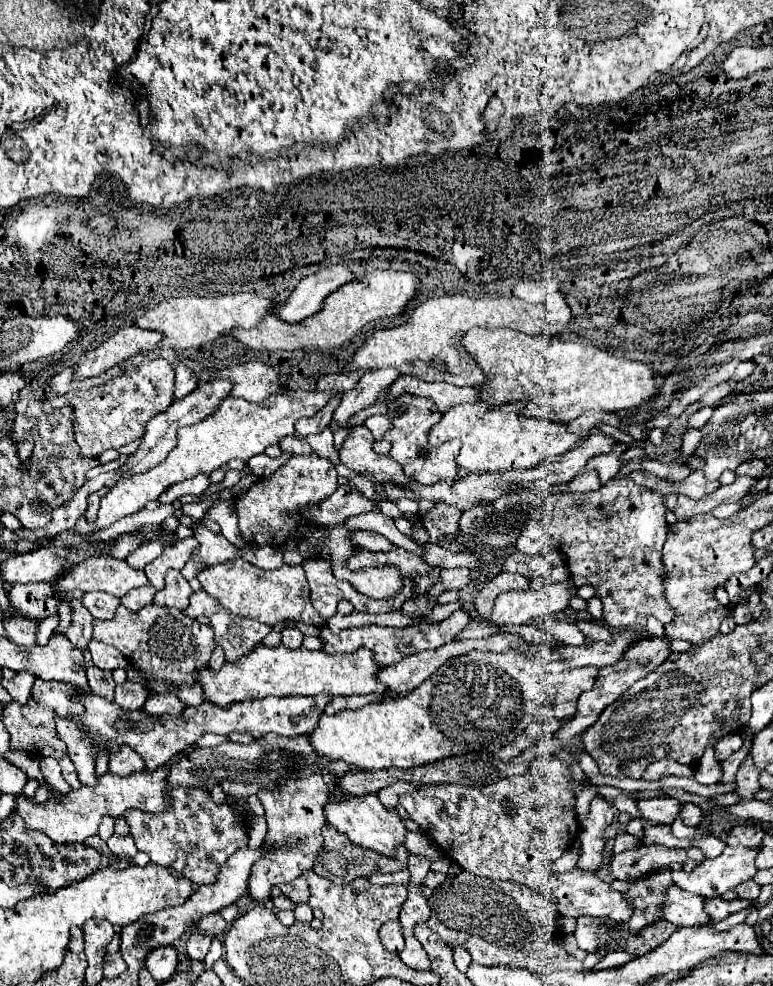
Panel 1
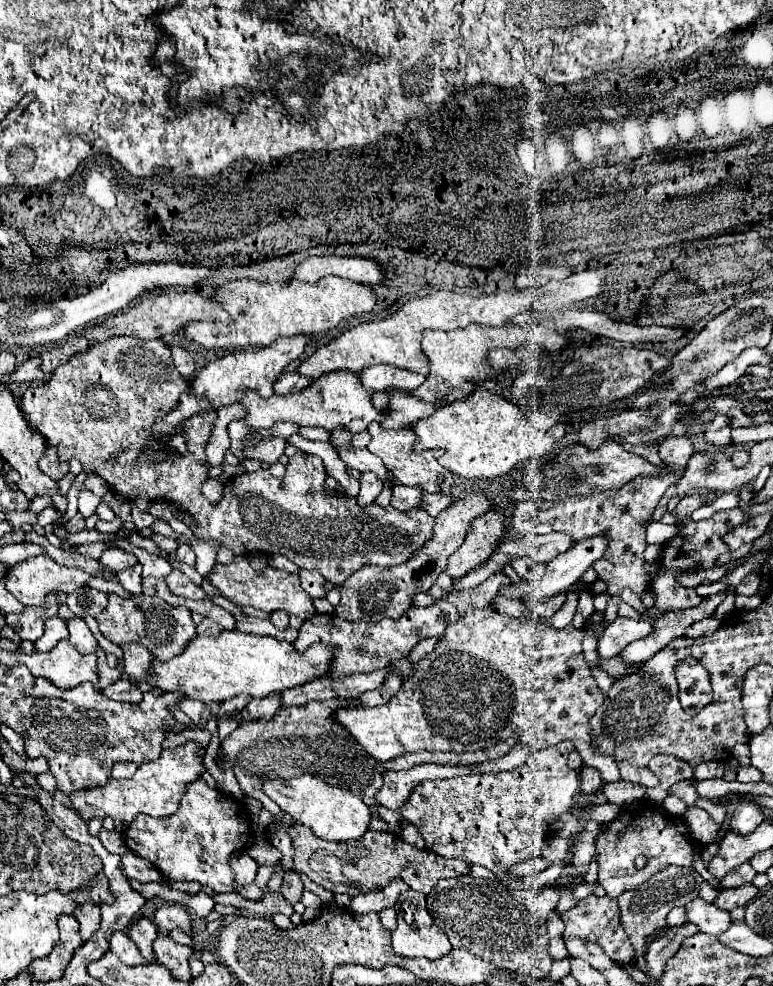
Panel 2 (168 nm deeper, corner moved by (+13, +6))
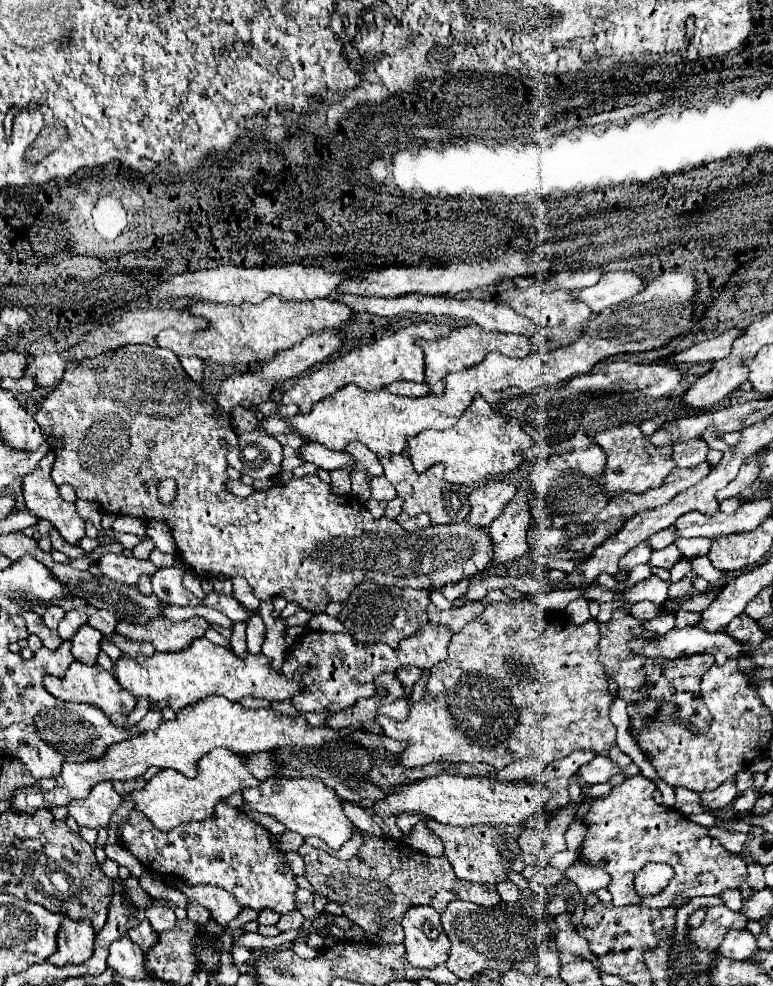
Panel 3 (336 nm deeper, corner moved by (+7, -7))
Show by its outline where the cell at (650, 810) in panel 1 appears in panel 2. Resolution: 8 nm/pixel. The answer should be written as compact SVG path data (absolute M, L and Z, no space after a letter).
M695 779L675 783L675 785L671 787L669 795L677 795L677 797L681 797L687 805L693 805L693 803L699 799L699 793L697 793L697 789L695 789Z

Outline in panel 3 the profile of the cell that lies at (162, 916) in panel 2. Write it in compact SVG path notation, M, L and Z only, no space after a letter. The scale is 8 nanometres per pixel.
M157 904L153 908L147 908L147 920L149 920L149 924L155 932L171 930L177 922L175 908L173 906L161 906L161 904Z

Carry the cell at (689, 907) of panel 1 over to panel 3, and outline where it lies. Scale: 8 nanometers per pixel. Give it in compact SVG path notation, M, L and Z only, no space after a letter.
M727 930L719 952L731 960L747 960L755 948L757 942L749 930Z

